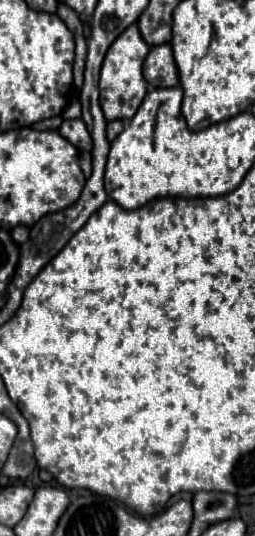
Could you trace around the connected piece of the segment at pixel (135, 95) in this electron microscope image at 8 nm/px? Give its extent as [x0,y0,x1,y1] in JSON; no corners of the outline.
[99,23,151,121]

